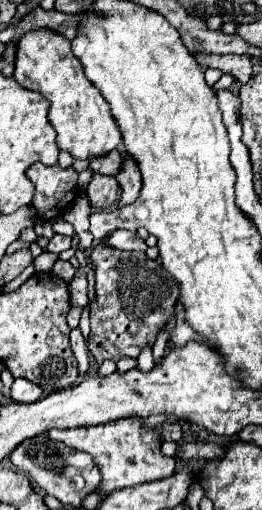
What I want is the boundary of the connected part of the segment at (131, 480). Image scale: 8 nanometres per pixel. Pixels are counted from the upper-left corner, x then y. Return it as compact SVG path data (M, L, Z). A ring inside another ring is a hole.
M151 416L147 420L139 418L127 418L113 424L101 424L101 426L89 426L89 428L71 428L71 430L49 430L49 440L63 442L65 446L87 452L93 456L93 462L101 470L101 484L95 492L111 494L119 488L129 488L161 478L169 478L175 472L175 460L161 454L161 434L157 434L153 428L163 422L177 422L175 418L163 418L163 416Z

